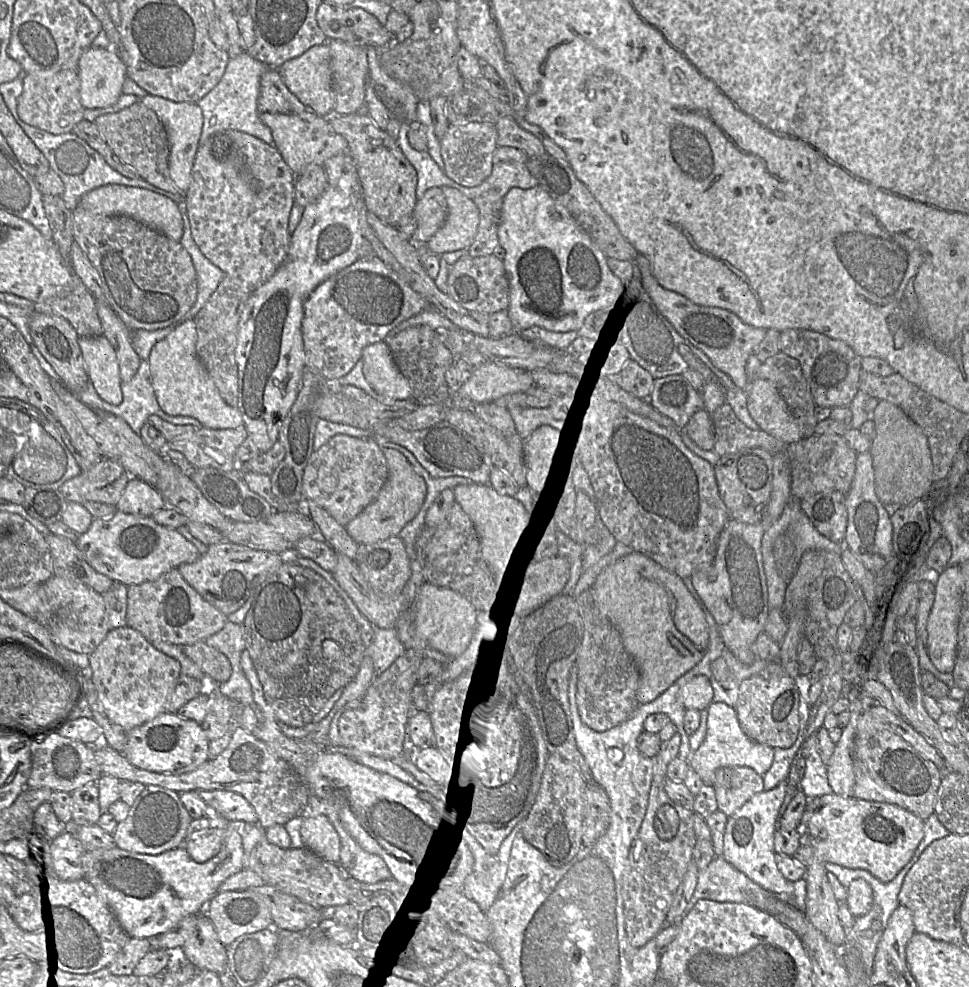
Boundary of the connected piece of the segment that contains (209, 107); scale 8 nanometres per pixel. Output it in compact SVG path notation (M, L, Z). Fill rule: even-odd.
M247 51L229 60L219 83L197 102L203 114L201 142L219 131L237 130L267 144L274 143L272 132L260 119L257 109L260 79L267 68L262 62L252 58Z

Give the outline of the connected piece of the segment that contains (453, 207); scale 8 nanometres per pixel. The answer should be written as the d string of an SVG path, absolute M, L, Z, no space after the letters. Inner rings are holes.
M441 188L447 200L447 218L444 225L427 242L431 252L438 256L468 249L475 239L480 221L480 212L474 200L455 188Z

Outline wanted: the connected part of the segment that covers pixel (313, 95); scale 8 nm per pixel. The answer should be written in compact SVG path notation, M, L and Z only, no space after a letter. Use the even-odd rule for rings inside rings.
M328 43L314 45L302 55L286 61L279 69L288 89L316 114L327 117L334 113L335 92L332 86L331 56Z

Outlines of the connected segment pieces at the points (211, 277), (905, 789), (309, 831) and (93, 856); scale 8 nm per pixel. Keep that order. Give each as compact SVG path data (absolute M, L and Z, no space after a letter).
M179 209L183 221L183 235L180 243L189 253L197 275L197 297L194 305L183 317L183 320L194 320L197 313L208 301L219 283L225 278L224 272L209 261L200 251L193 240L189 219L186 214Z
M862 713L854 741L855 790L853 796L901 807L922 820L935 812L943 772L898 735L887 722Z
M325 816L304 817L300 826L300 835L305 848L330 863L340 863L341 843Z
M211 810L208 818L210 826L223 826L223 843L218 854L204 863L193 861L184 846L157 855L132 852L118 846L97 848L87 851L85 854L86 875L84 878L95 887L130 937L157 938L176 926L185 917L204 911L208 902L217 893L219 886L228 877L245 869L241 826L234 822L226 822Z

